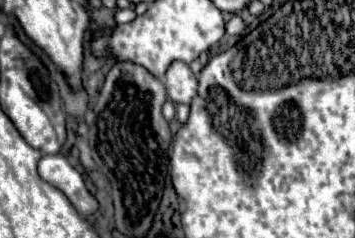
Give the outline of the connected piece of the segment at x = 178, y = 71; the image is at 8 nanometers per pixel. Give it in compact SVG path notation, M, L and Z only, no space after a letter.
M173 61L165 73L163 83L173 103L191 103L191 99L197 95L197 77L183 61Z

